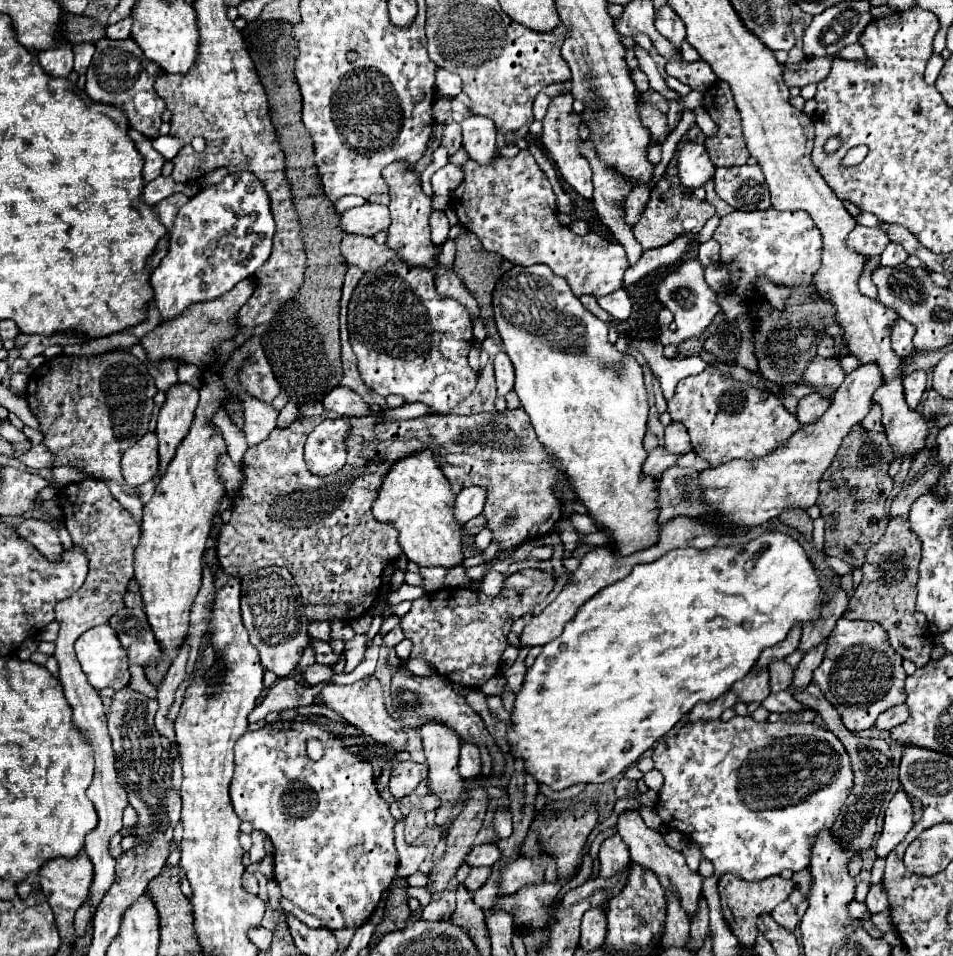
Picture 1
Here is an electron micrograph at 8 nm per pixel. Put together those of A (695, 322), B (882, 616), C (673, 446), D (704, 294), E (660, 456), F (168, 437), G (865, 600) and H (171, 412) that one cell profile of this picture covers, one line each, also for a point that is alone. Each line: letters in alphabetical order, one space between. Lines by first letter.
A D
B G
C
E
F H

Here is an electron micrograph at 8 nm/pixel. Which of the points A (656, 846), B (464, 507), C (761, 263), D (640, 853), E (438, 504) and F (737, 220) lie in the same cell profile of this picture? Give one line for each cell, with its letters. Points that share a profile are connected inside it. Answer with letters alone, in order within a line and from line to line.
A D
B
C F
E

